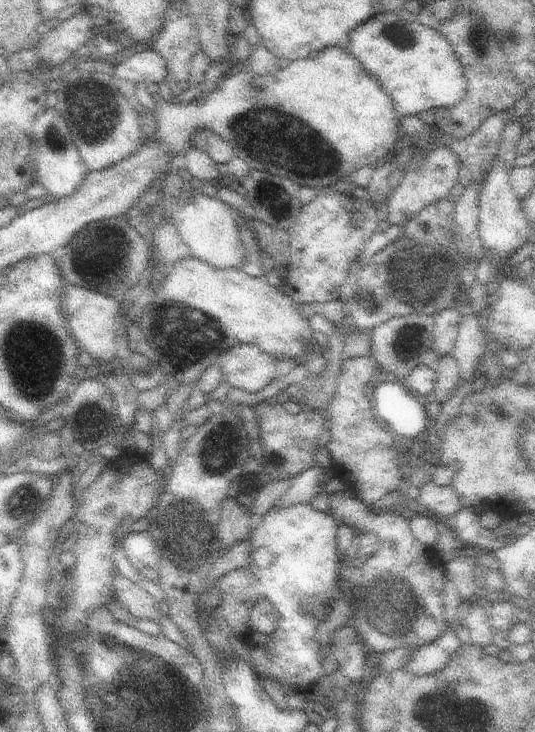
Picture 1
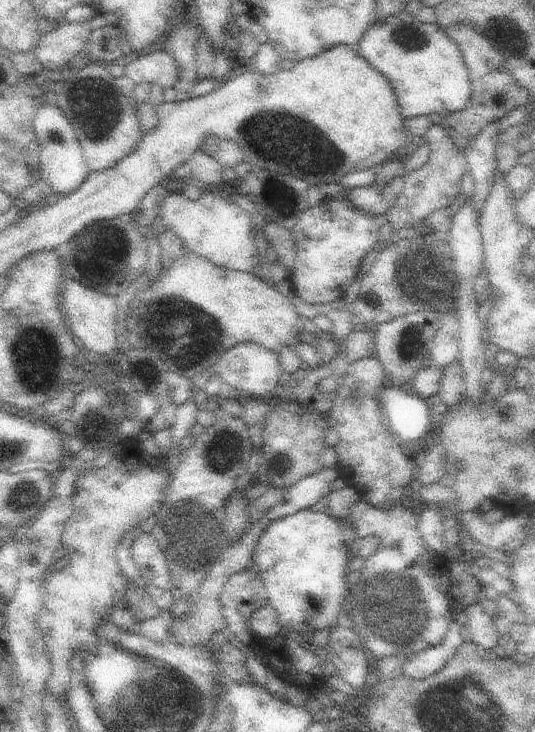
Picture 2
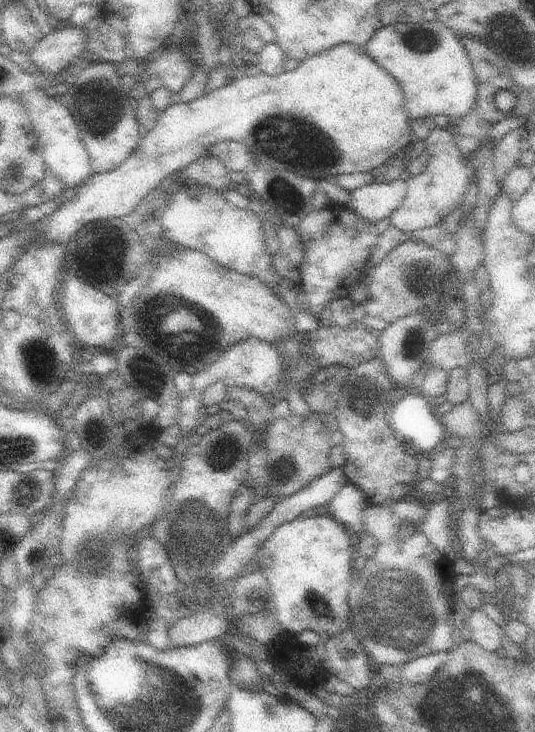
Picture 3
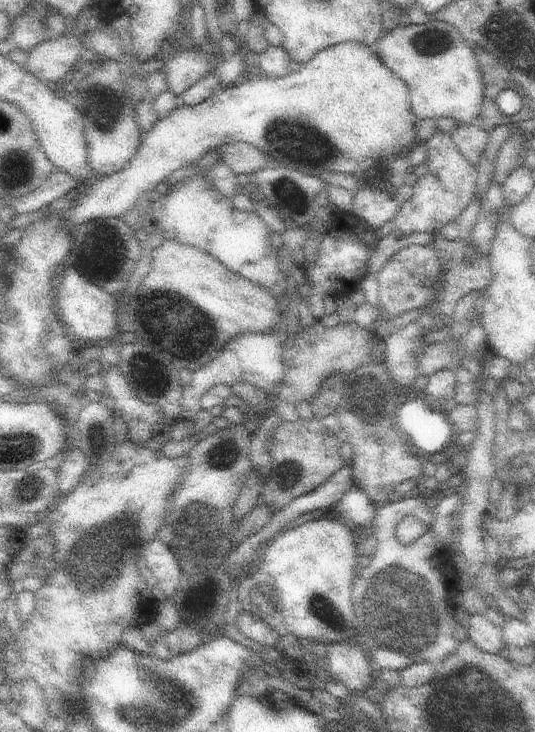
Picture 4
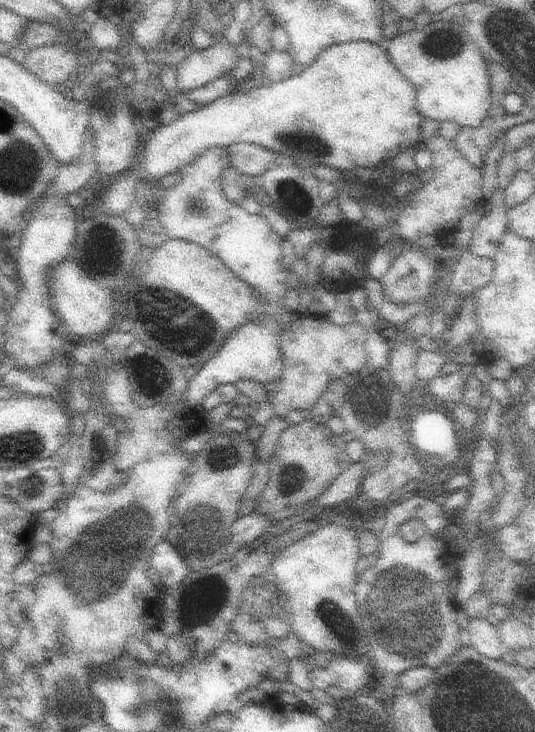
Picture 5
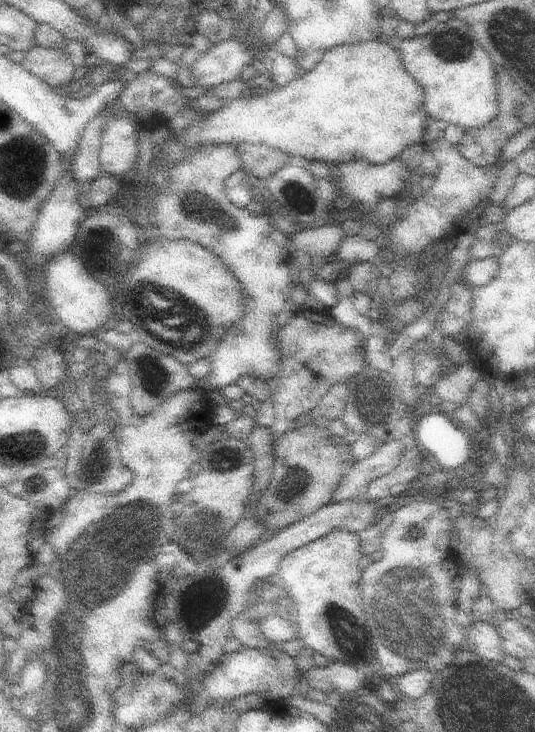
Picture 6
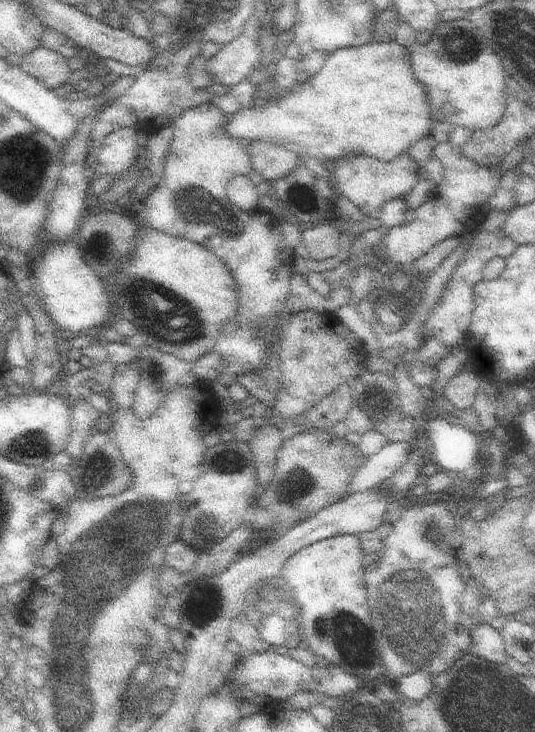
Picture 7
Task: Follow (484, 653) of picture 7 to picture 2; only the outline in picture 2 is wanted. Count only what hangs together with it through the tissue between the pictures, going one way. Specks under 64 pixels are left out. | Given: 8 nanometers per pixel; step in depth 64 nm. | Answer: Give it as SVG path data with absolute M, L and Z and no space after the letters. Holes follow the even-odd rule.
M479 602L471 604L465 610L463 630L467 632L467 640L471 640L473 644L481 646L487 652L493 652L493 648L499 646L497 644L499 634L497 634L497 628L493 624L493 618L489 618L489 614L485 614L485 610Z

